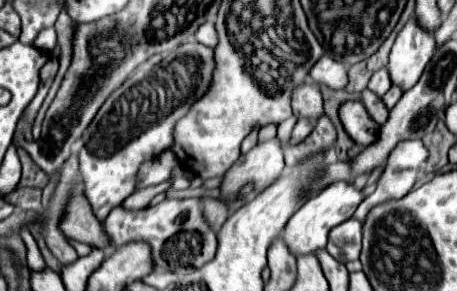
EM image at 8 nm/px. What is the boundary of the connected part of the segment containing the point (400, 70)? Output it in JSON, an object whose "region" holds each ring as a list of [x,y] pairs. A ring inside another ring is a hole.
{"region":[[[410,16],[390,52],[388,70],[392,74],[392,84],[404,86],[404,90],[412,88],[422,76],[422,70],[432,58],[434,50],[434,34],[422,28],[416,16]]]}

